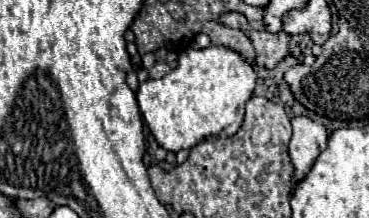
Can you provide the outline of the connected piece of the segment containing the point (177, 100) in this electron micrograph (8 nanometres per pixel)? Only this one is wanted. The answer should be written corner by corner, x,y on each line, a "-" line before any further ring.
211,45
207,49
185,49
173,71
161,79
139,83
135,95
155,143
177,153
191,149
207,137
235,135
243,123
245,103
253,95
255,79
253,67
239,53

